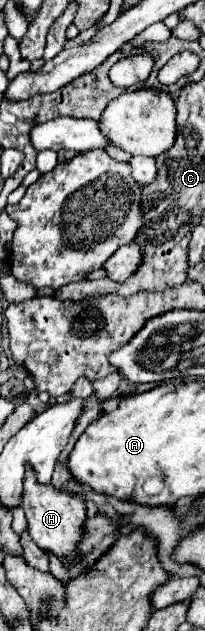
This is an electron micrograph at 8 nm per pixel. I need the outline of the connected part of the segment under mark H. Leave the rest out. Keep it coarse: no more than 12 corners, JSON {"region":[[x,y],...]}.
{"region":[[26,470],[32,540],[66,568],[78,560],[86,504]]}

